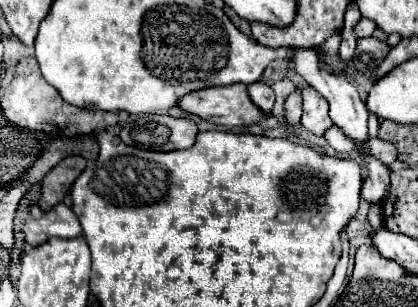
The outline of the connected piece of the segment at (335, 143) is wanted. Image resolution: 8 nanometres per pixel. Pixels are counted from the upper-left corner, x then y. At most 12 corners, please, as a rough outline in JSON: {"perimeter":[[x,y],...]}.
{"perimeter":[[332,126],[324,138],[342,154],[358,156],[344,132]]}

